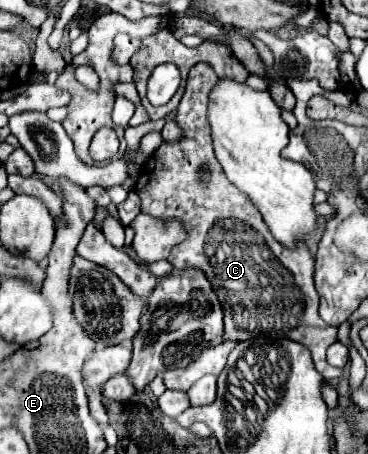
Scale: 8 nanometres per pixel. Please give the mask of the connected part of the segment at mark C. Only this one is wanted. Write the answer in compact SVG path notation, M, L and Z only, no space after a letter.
M195 64L189 70L187 84L183 98L177 108L175 122L181 128L183 136L177 142L165 142L147 158L139 168L139 178L135 184L135 192L141 196L141 212L155 216L159 220L179 220L187 228L187 240L183 244L177 244L175 250L171 250L169 262L175 270L183 268L199 268L211 280L211 286L215 288L215 294L219 296L219 302L223 306L225 314L225 338L233 342L241 342L247 338L255 338L261 334L269 334L273 338L289 338L295 342L303 342L311 350L315 370L325 380L335 380L341 376L339 368L333 368L325 360L325 348L329 348L333 342L337 342L337 328L329 326L319 318L319 294L313 284L315 274L315 258L305 242L295 244L295 248L287 248L279 244L267 224L263 224L263 218L259 216L259 210L251 204L251 200L235 186L231 184L221 164L215 158L213 142L211 142L211 128L207 122L207 96L209 90L215 86L219 78L215 76L213 68L209 64Z

